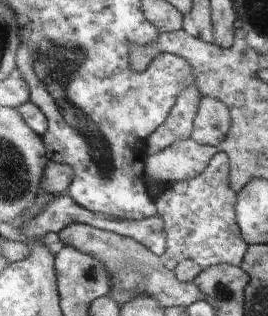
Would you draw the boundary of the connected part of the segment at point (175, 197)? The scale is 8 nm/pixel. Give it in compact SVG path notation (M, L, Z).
M219 152L199 177L162 185L155 203L166 237L163 258L172 259L177 264L194 260L202 269L222 264L238 267L243 265L249 247L236 219L238 194L231 187L230 173L228 155Z

